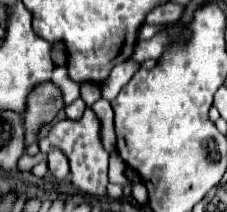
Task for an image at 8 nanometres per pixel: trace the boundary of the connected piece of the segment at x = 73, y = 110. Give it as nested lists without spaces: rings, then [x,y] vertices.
[[[77,98],[73,104],[65,106],[65,114],[67,114],[67,118],[75,120],[75,118],[81,118],[81,114],[83,114],[83,110],[85,110],[85,108],[87,108],[87,106],[85,106],[85,102],[83,102],[81,98]]]

